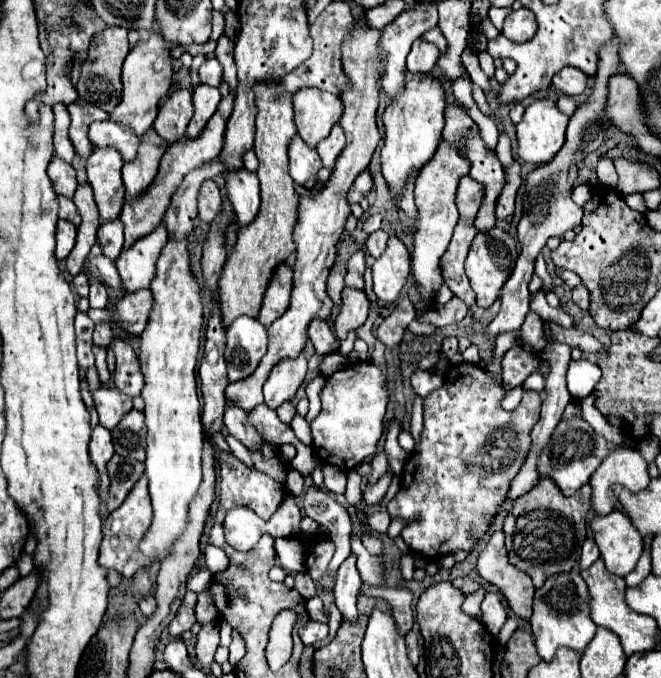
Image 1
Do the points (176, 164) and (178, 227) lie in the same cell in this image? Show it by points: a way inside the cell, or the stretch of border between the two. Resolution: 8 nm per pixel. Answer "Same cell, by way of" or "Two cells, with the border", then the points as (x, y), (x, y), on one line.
Two cells, with the border (162, 224), (172, 196), (181, 186), (185, 175), (188, 175), (189, 171), (197, 170), (197, 167), (204, 166), (204, 164), (216, 159)

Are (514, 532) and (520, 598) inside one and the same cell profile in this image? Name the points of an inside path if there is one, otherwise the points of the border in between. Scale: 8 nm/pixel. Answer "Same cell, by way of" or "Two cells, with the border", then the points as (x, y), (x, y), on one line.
Two cells, with the border (503, 530), (504, 544), (511, 565), (514, 565), (519, 571), (527, 573), (527, 575), (529, 575), (529, 577), (532, 579), (533, 585), (536, 588)

